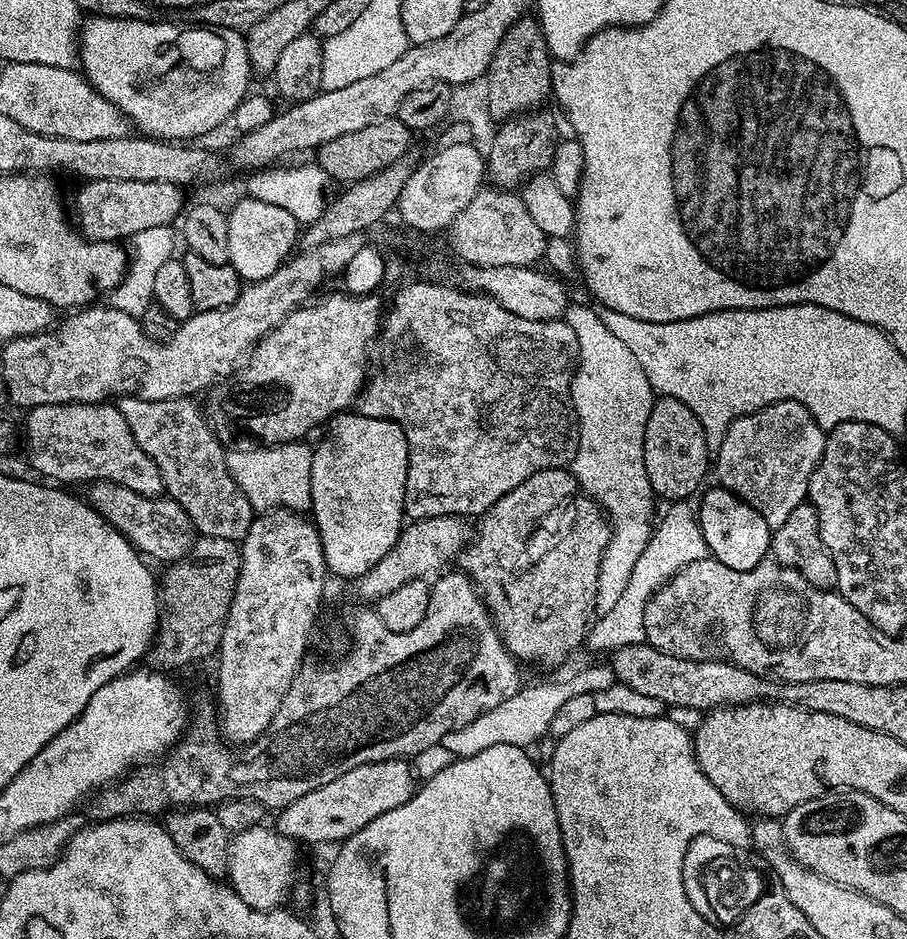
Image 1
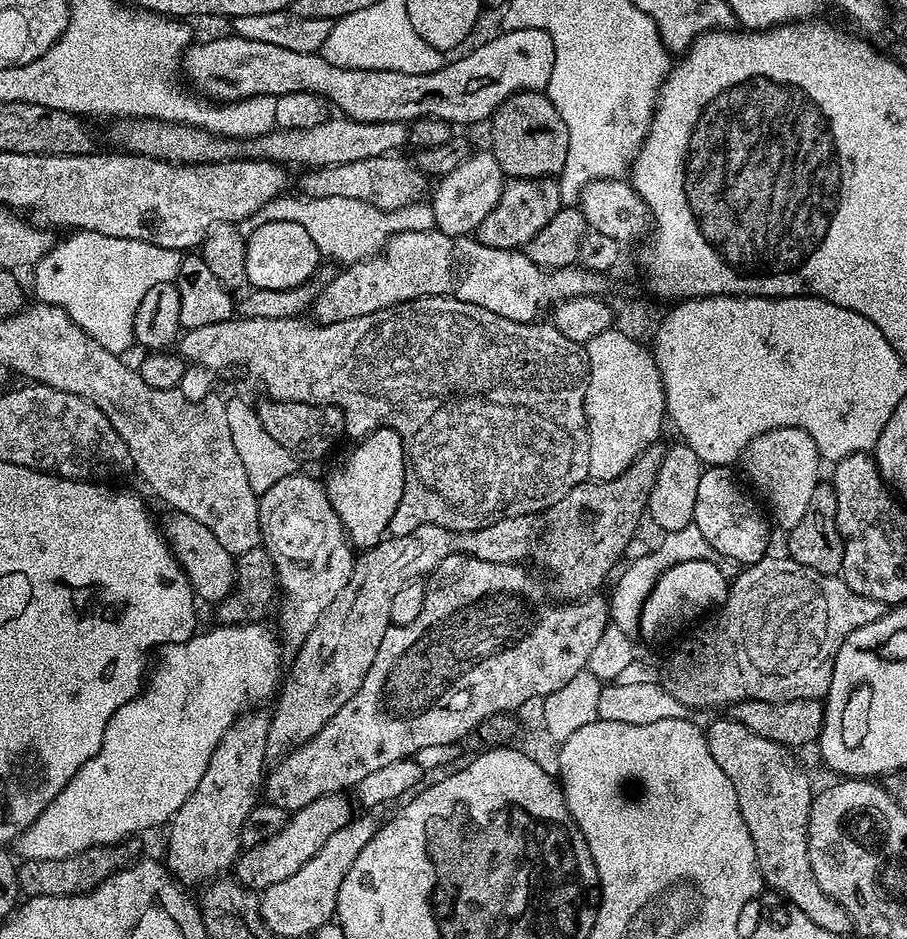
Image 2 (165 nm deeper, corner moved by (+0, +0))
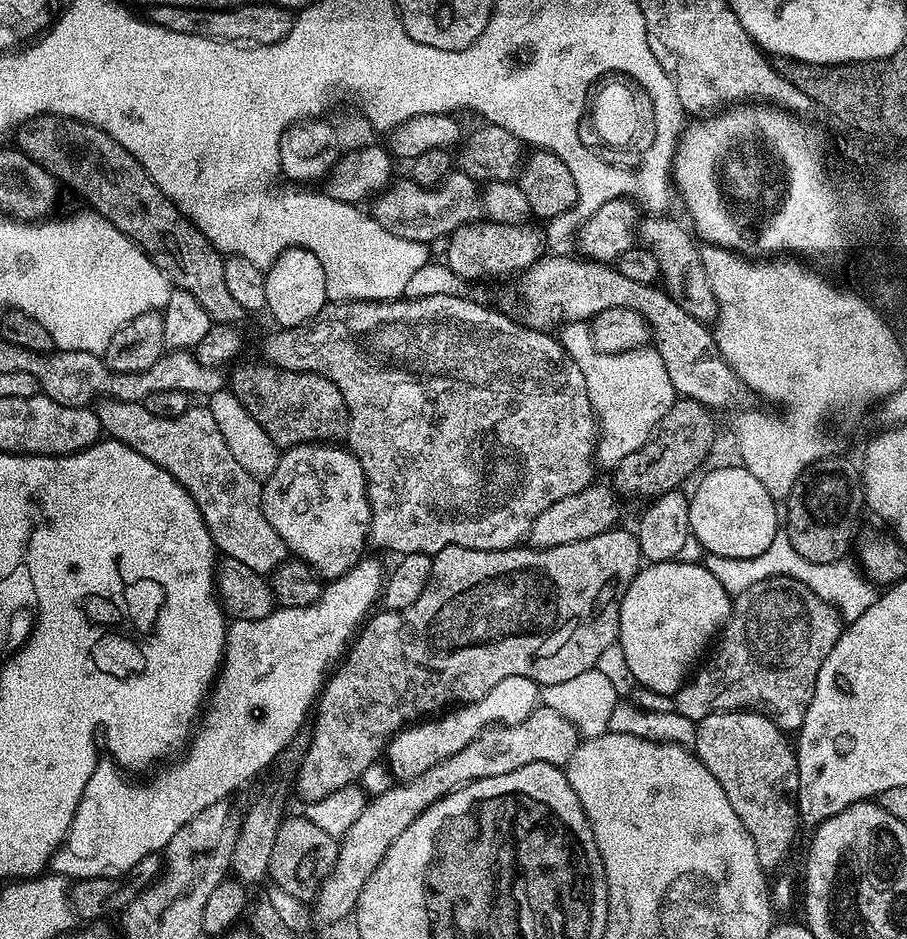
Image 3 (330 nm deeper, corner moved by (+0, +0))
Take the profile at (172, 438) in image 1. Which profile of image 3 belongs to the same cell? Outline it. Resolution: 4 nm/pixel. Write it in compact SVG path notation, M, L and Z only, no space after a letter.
M104 398L94 411L101 429L111 439L138 450L154 466L162 466L194 498L212 543L223 555L238 558L238 562L261 574L275 572L282 561L289 559L288 547L278 538L278 530L266 522L260 501L261 481L242 470L234 454L230 454L230 446L226 446L226 438L222 438L222 430L218 430L218 422L214 422L208 407L189 406L186 414L178 414L178 418L162 418L150 414L143 402Z

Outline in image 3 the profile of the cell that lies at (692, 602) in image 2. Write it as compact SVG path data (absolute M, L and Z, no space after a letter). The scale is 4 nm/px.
M677 558L641 567L634 582L630 582L630 590L626 590L622 598L618 637L618 643L626 652L627 664L630 665L637 685L646 690L658 690L658 694L675 697L676 691L689 679L690 673L697 667L714 637L727 624L728 615L732 612L732 601L733 597L703 563L687 564L684 558Z

